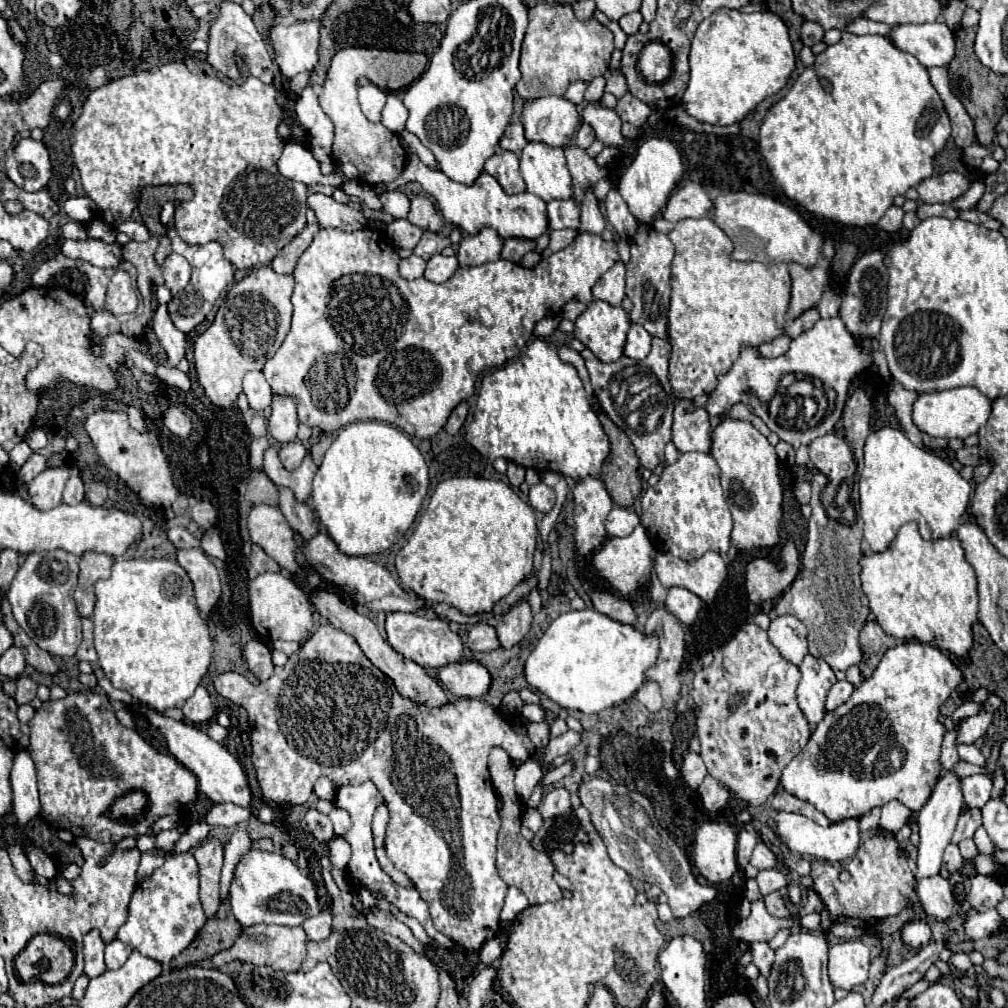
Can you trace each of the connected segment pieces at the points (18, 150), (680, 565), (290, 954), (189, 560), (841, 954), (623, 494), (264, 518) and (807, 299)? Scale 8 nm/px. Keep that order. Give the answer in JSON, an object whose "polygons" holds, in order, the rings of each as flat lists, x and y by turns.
{"polygons":[[[22,139,6,157,6,175,24,191,40,191,52,177,52,163,42,141]],[[708,551,696,561,682,561,668,553,656,555,656,575,664,589,684,587,698,595,702,603,712,603,726,579,724,561,720,555]],[[254,925,248,929,242,929,240,937,236,943,220,951,218,955,212,957,212,963,216,967,222,967,230,961,242,961,242,963,252,963,252,965,268,965,276,971,298,971,306,955,306,933,302,927,282,927,282,925]],[[186,549,178,551,178,563,186,569,188,577,194,583,194,595,198,609,204,617,208,617,210,609,220,599,220,577,214,563,202,549]],[[860,939,842,941,830,947,828,977,834,987,852,991,868,979,870,951]],[[602,411,598,413,598,419,610,437,612,451,602,467,602,481,612,497,612,501,618,507,630,509,636,497,642,491,642,465,634,451,634,445,626,437,622,429,618,429]],[[254,505,248,515,248,531,250,539,260,545,276,563,280,563,280,567,288,569,292,575,296,574,296,535,276,507]],[[790,263,792,277,792,301,788,309,788,319,800,317,804,311,818,307,822,293,828,287,828,273,824,267,800,267,798,263]]]}

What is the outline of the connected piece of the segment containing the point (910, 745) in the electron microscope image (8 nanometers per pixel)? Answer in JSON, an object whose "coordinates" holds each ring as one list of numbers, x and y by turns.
{"coordinates":[[906,641,888,649,876,671,854,689,850,699,826,713,816,725,808,745,784,767,780,785,794,797,812,803,832,823,862,817,892,799,898,799,912,811,920,811,942,771,940,745,946,729,938,721,940,705,960,683,960,669,938,647]]}

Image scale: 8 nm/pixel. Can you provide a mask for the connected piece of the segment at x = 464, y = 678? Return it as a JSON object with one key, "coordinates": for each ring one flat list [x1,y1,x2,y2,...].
{"coordinates":[[476,661,442,667,438,671,438,681,456,697,482,697,490,687,488,669]]}

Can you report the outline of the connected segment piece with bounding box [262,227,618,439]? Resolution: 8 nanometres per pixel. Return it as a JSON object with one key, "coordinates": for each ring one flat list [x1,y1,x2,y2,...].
{"coordinates":[[370,227,360,229,360,231,354,231,354,233,344,233,344,231,336,231,336,229,320,229,318,235,314,237,312,245,304,251,304,255,300,257,300,261,298,261,298,265,294,269,296,287,294,287,294,293,292,293,292,305,294,305,292,327,290,327,290,331,288,331,282,347,276,351,276,355,270,361,266,361,262,373,268,379,268,383,270,383,270,387,272,387,274,393,288,395,288,397,294,399,294,403,298,407,298,421,300,423,304,423,308,427,314,427,316,425,324,433,338,431,340,427,344,427,348,423,354,423,354,421,376,419,376,421,392,423,398,429,402,429,404,433,414,435,414,437,420,437,420,439,434,437,446,425,446,419,450,417,452,409,458,403,466,401,474,393,476,379,484,369,504,365,508,361,506,349,514,349,514,357,516,357,520,353,520,349,530,341,532,329,534,329,536,321,548,317,550,311,560,311,570,299,590,305,594,301,592,299,592,287,596,285,596,281,616,261,618,261,618,251,616,251,616,243,614,241,606,243,600,235,578,233,576,239,566,249,562,249,558,253,552,253,550,257,542,259,532,269,524,269,518,263,498,259,498,261,492,261,492,263,484,263,480,267,459,267,456,273,446,283,436,285,436,283,426,281,426,279,406,281,406,279,402,279,398,275,400,257,394,253,394,249,392,249,392,245,390,245,390,241,388,241,388,237,386,237,384,231,370,229]]}

